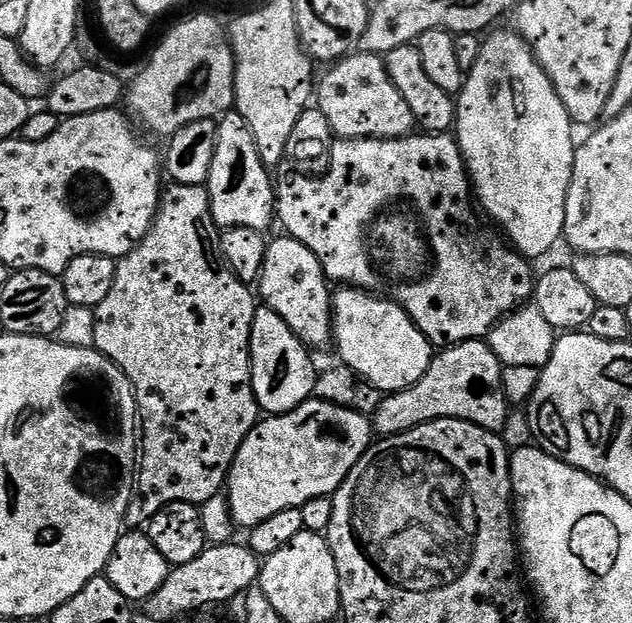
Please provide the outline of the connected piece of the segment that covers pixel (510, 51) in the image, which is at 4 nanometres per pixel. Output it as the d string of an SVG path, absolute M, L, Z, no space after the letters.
M488 32L482 38L483 46L477 55L477 63L466 70L463 87L457 94L453 133L463 152L478 208L502 230L515 252L536 259L545 256L555 244L560 244L577 141L571 138L573 122L565 111L565 103L561 103L553 83L531 50L518 36L510 32L495 32Z

